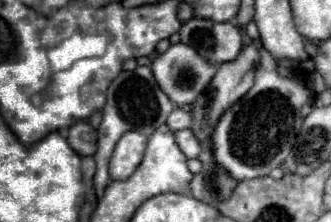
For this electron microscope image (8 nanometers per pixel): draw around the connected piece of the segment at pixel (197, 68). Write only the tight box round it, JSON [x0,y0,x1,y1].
[152,44,216,106]

